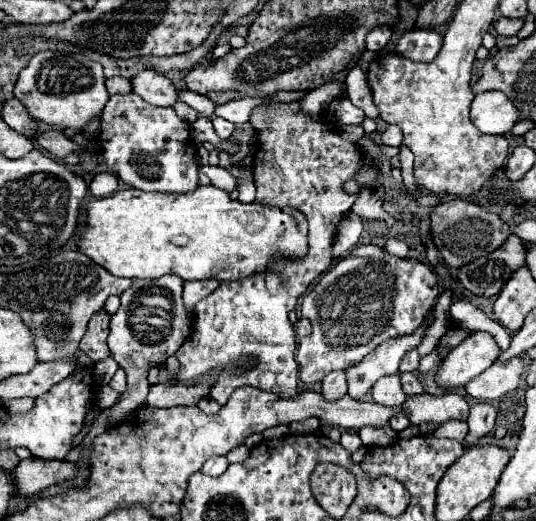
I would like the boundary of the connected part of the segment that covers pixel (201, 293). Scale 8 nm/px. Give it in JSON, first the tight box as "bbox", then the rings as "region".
{"bbox":[183,280,217,318],"region":[[[199,280],[199,282],[185,282],[185,294],[183,294],[183,304],[187,308],[189,318],[193,318],[195,314],[195,306],[199,300],[203,300],[205,296],[209,296],[215,288],[217,288],[217,280]]]}

